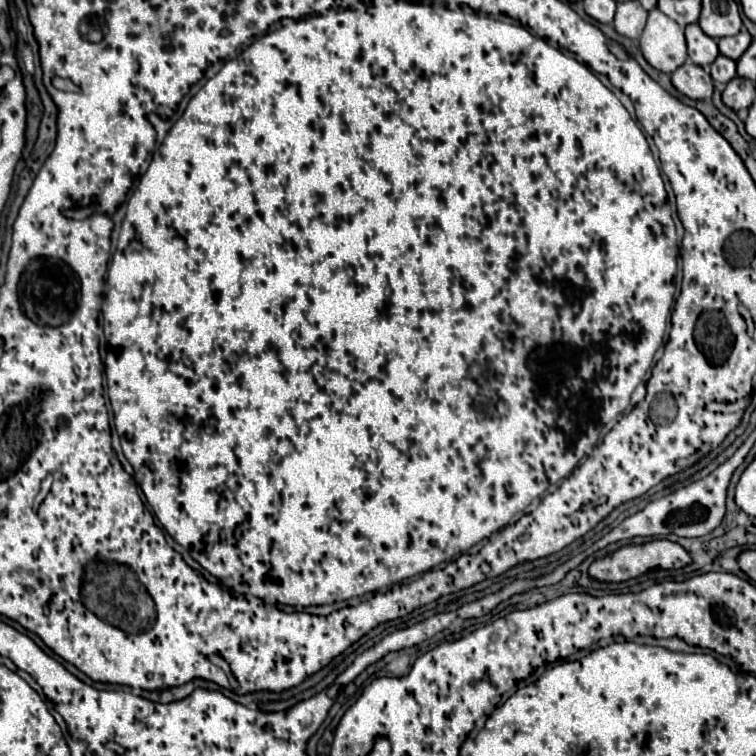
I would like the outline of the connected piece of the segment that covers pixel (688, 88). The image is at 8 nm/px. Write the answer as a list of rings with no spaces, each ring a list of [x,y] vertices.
[[[687,60],[683,66],[679,66],[671,74],[671,82],[681,94],[693,100],[709,100],[713,94],[711,76],[701,66],[693,64],[691,60]]]

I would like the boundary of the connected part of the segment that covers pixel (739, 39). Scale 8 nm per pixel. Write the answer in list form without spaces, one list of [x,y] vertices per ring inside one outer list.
[[[743,28],[739,34],[735,36],[727,36],[727,38],[721,38],[719,40],[719,52],[731,60],[737,60],[751,44],[751,34]]]

